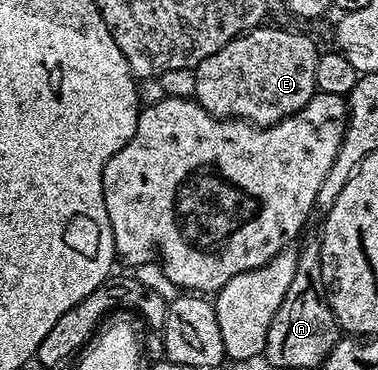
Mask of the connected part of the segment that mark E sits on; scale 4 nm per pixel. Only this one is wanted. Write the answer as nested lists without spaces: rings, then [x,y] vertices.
[[[262,26],[243,32],[223,50],[203,58],[196,66],[193,96],[220,120],[247,120],[268,126],[295,114],[317,92],[315,66],[319,47],[301,32]]]

